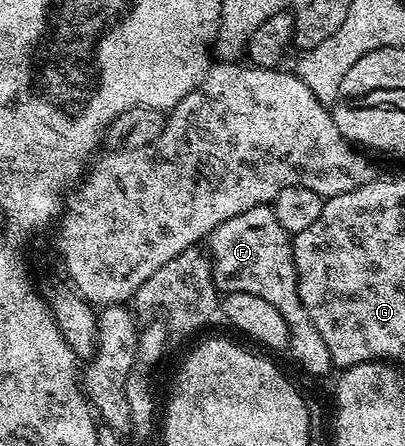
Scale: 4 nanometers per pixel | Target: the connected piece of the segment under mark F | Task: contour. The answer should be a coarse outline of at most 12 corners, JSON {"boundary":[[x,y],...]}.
{"boundary":[[274,209],[225,220],[205,246],[223,294],[269,300],[305,373],[333,370],[301,304]]}

